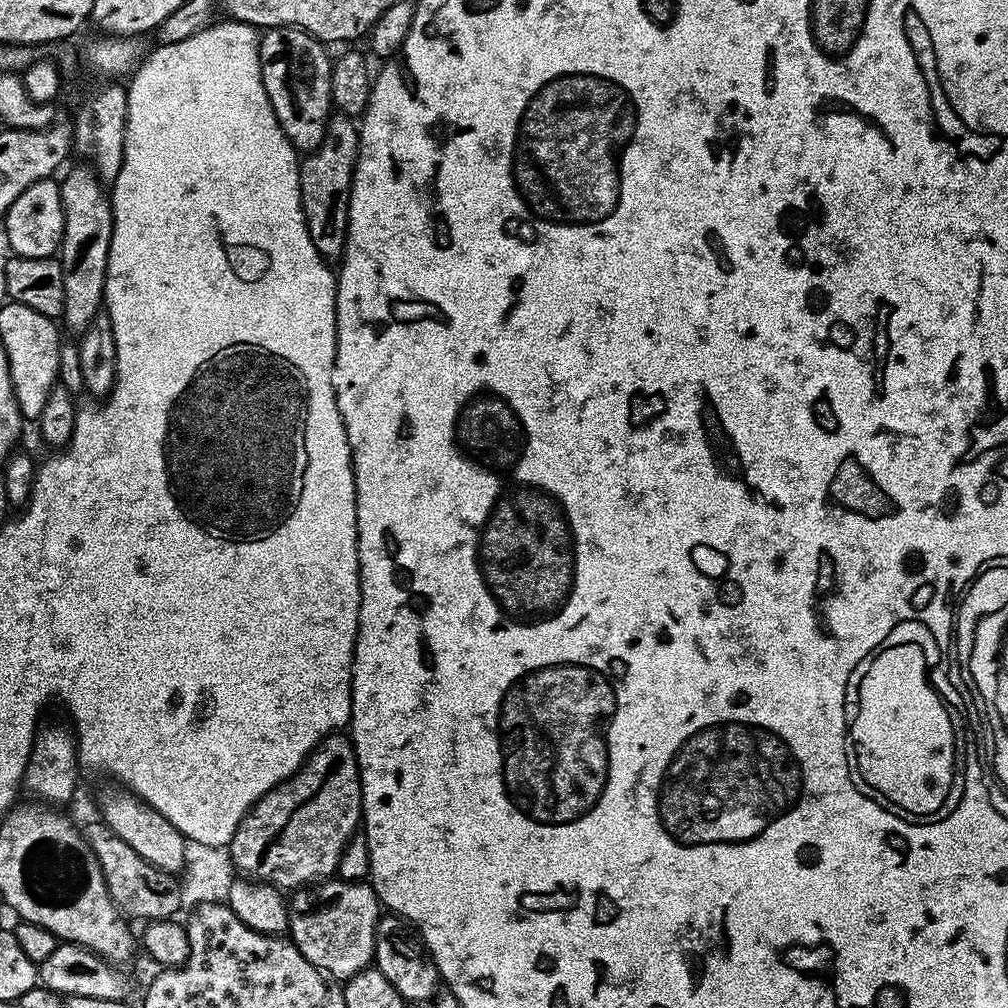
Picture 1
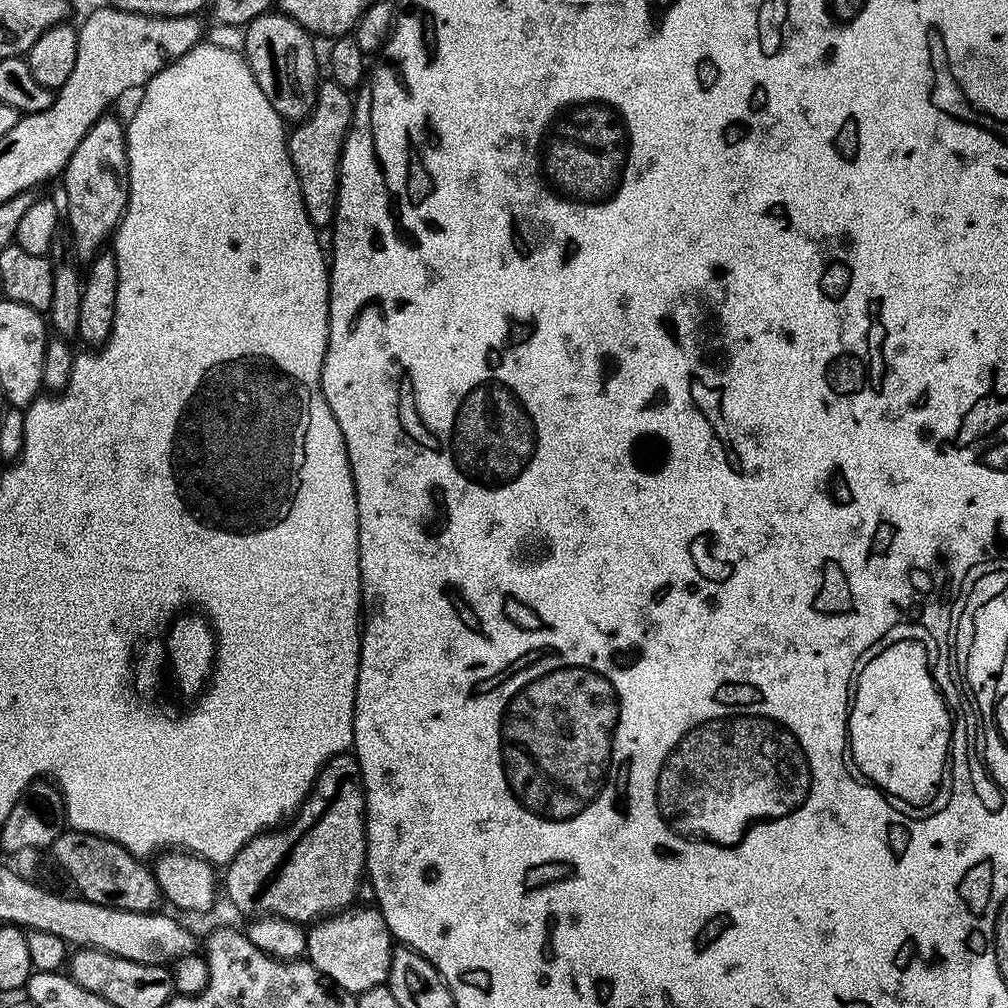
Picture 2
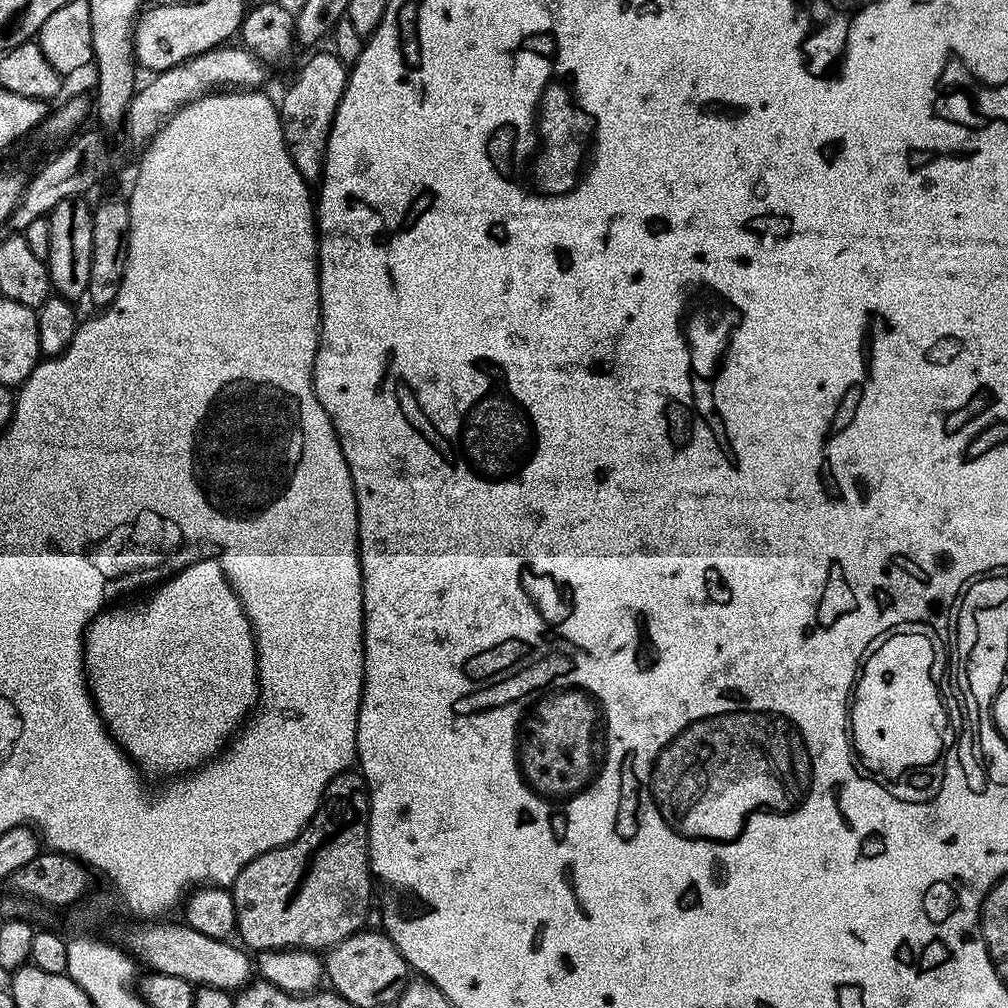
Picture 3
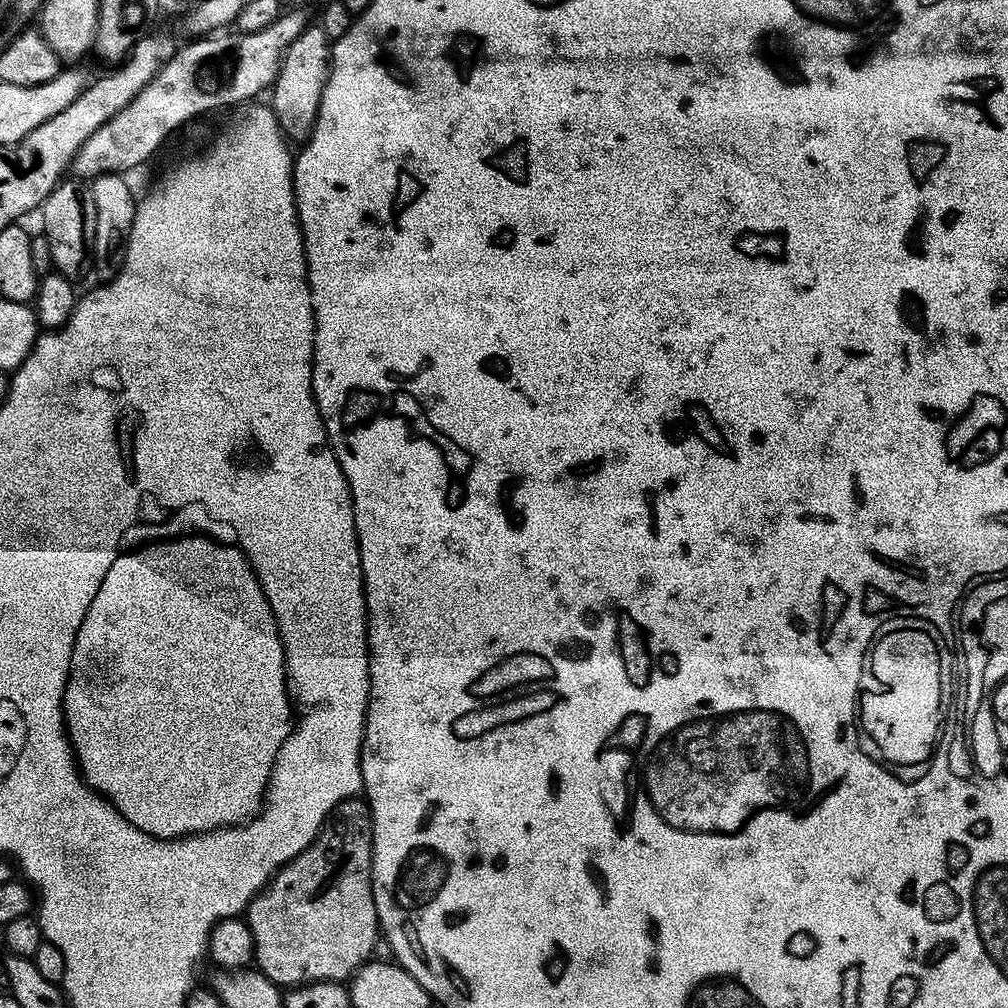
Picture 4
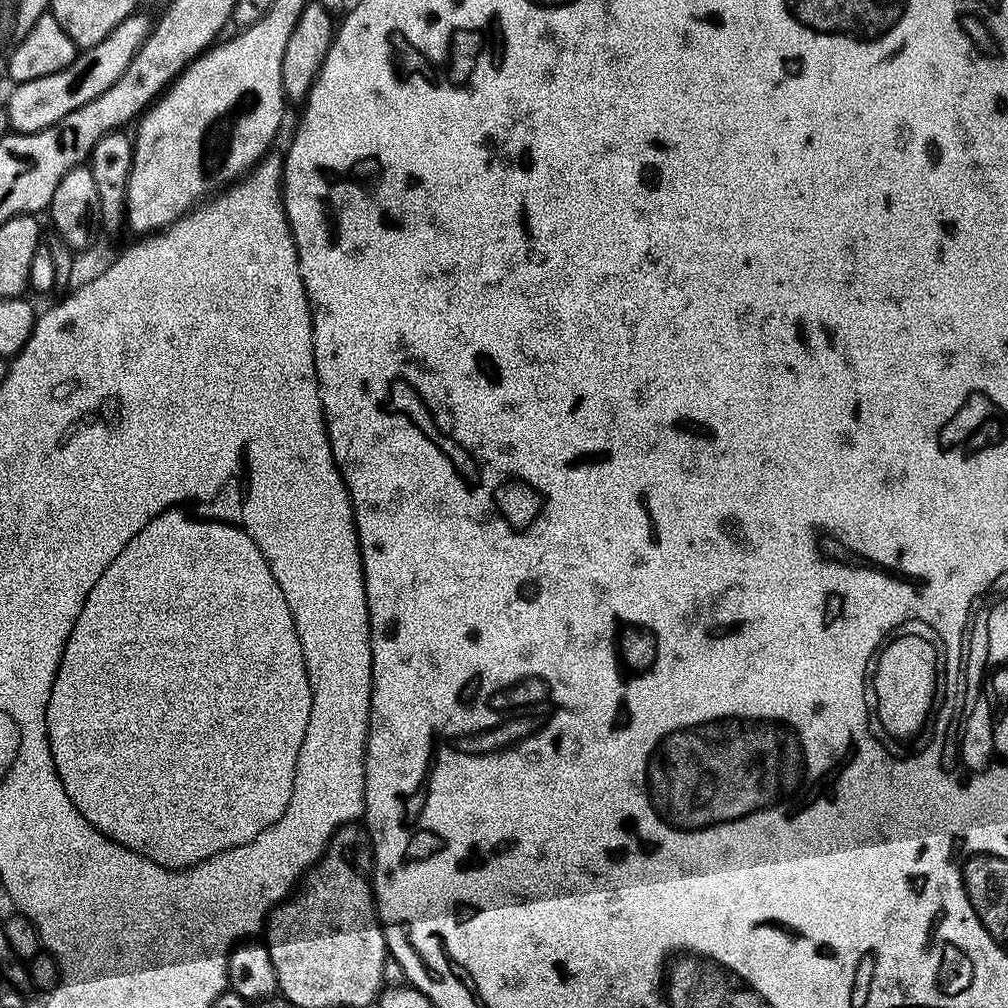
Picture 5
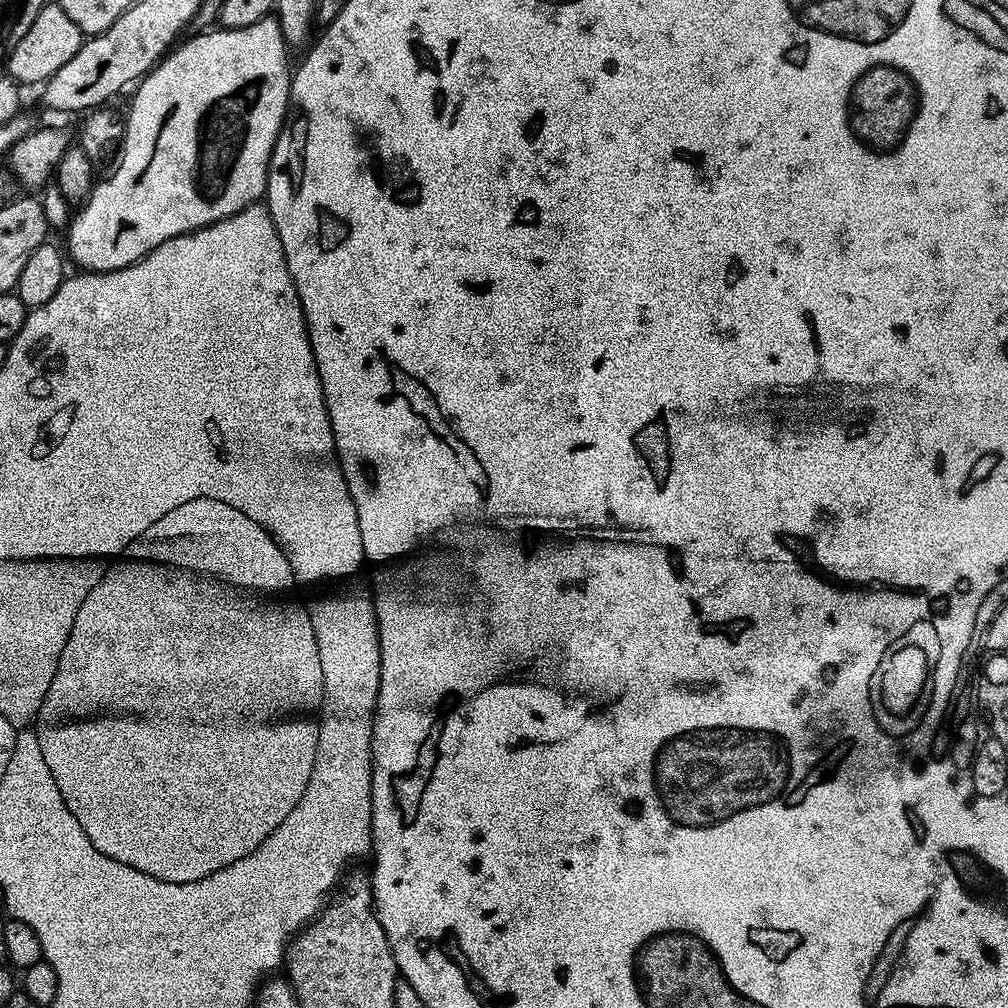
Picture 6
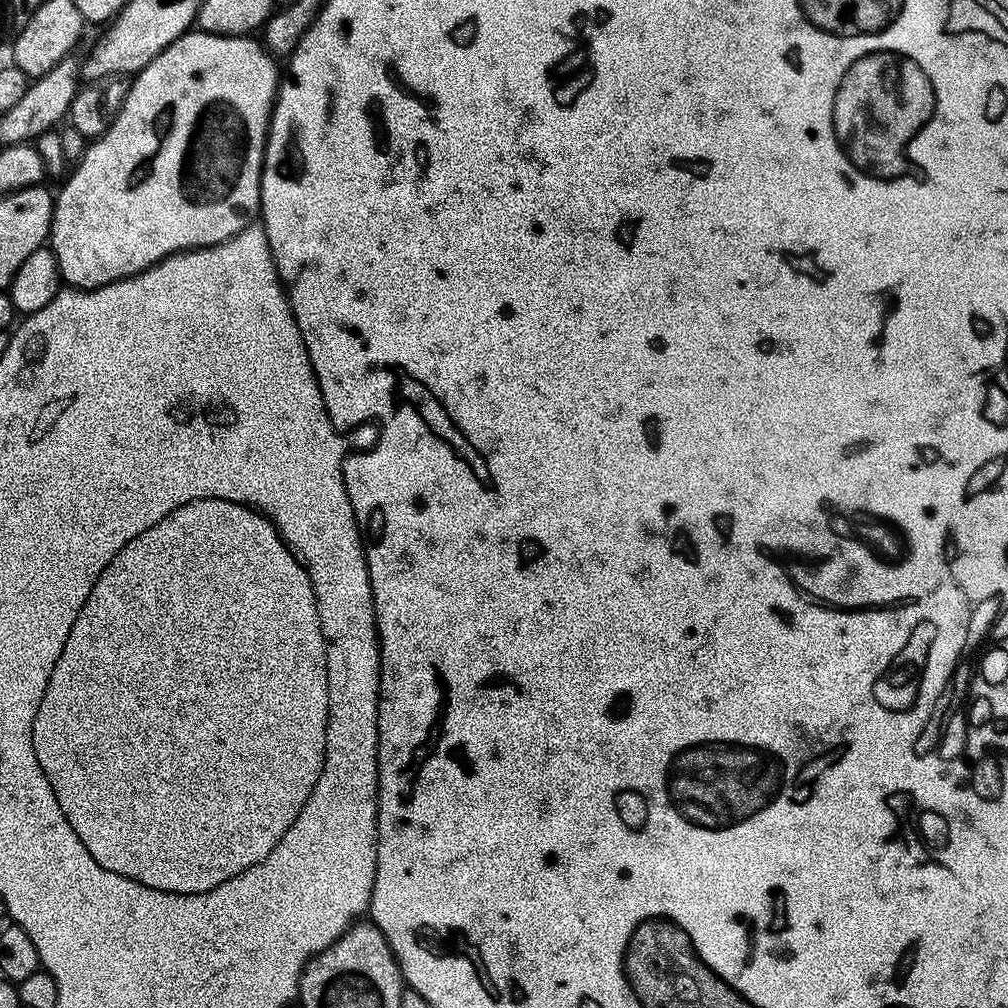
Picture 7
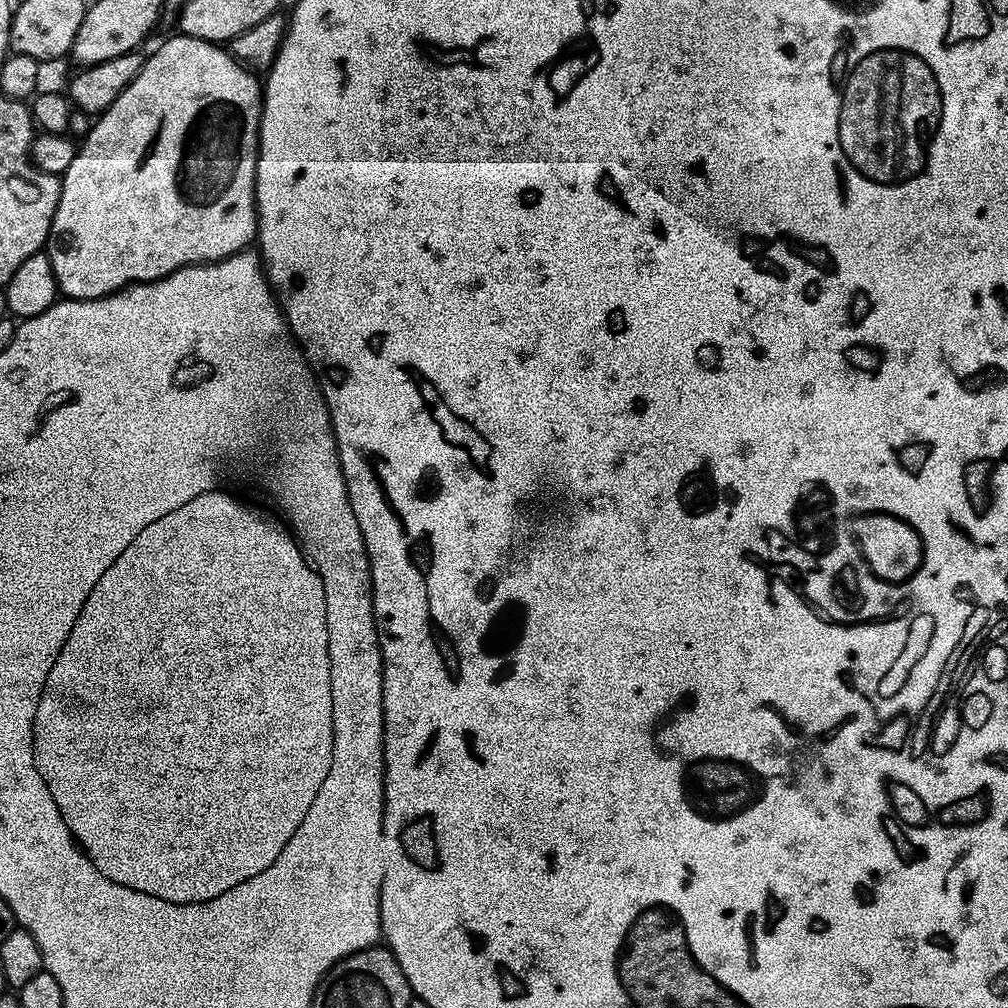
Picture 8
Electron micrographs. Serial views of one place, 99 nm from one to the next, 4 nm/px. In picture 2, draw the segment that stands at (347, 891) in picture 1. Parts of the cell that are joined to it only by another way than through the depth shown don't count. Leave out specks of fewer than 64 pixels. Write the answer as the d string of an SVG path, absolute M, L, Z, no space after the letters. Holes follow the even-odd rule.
M353 906L313 923L307 929L308 963L320 971L325 981L348 994L359 994L381 987L387 981L392 965L392 931L386 926L379 907L371 907Z

